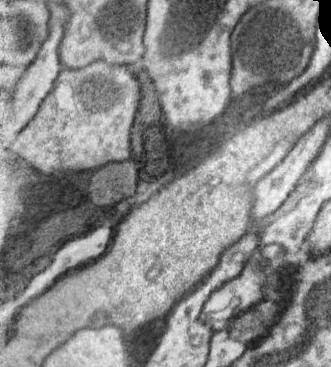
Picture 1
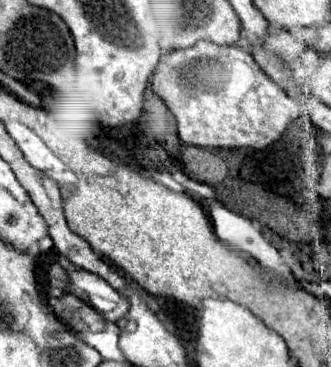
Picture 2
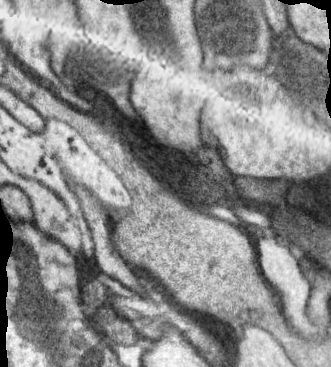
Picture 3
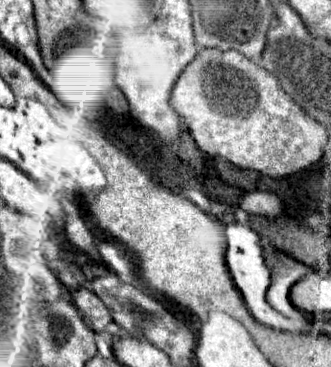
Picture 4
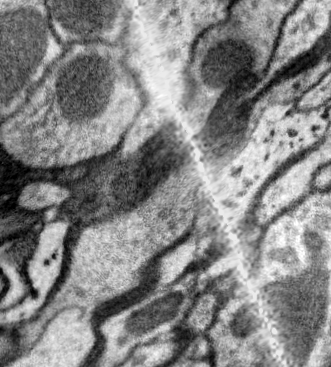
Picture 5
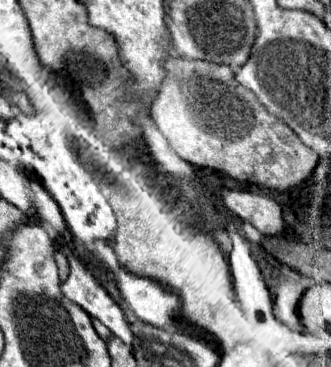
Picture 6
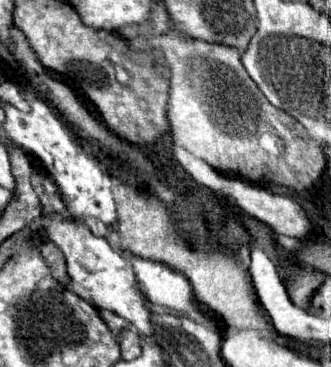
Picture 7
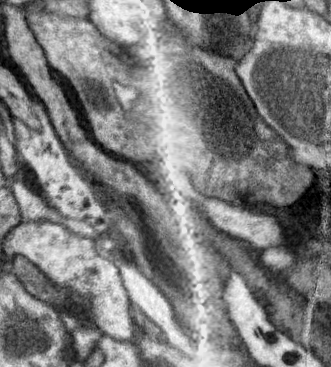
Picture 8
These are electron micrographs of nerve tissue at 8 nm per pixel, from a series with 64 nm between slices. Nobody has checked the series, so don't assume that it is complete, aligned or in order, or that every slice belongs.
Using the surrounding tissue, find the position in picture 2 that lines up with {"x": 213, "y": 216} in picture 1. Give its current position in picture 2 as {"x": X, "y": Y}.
{"x": 91, "y": 207}

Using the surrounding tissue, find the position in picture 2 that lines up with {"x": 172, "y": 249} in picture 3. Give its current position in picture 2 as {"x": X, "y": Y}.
{"x": 130, "y": 226}

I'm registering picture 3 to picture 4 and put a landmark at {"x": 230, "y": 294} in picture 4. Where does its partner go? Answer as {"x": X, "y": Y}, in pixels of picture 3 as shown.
{"x": 267, "y": 309}

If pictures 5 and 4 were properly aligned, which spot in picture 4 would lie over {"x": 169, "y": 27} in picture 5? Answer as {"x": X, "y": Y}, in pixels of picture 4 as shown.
{"x": 143, "y": 8}

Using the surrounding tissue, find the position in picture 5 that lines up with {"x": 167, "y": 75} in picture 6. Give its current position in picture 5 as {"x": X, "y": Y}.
{"x": 134, "y": 60}

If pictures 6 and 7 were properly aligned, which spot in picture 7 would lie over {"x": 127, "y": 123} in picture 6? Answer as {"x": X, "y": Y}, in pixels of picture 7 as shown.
{"x": 141, "y": 120}

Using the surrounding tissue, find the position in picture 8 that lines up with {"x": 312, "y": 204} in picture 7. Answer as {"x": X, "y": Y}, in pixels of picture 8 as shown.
{"x": 295, "y": 215}

